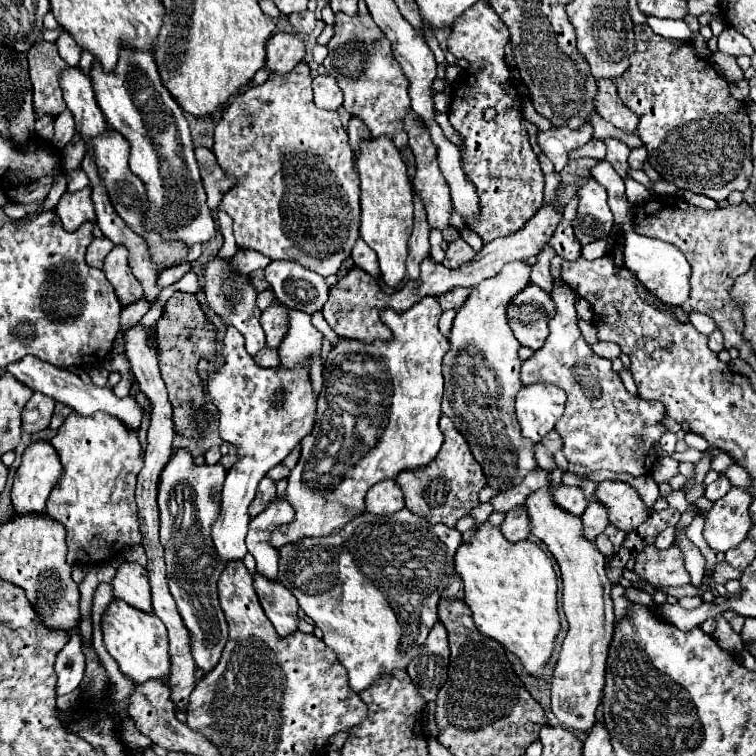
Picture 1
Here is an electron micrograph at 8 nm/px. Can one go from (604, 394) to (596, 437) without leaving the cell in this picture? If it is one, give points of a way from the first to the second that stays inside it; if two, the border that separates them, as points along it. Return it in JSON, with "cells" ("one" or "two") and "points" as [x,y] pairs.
{"cells":"one","points":[[608,420]]}

